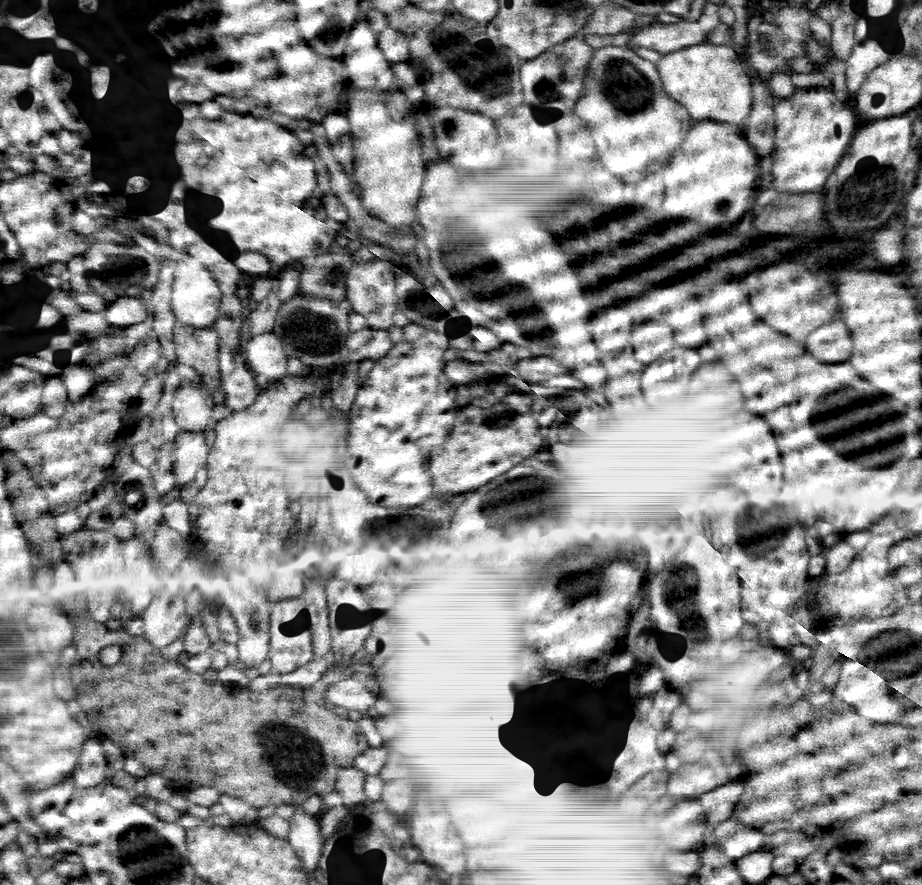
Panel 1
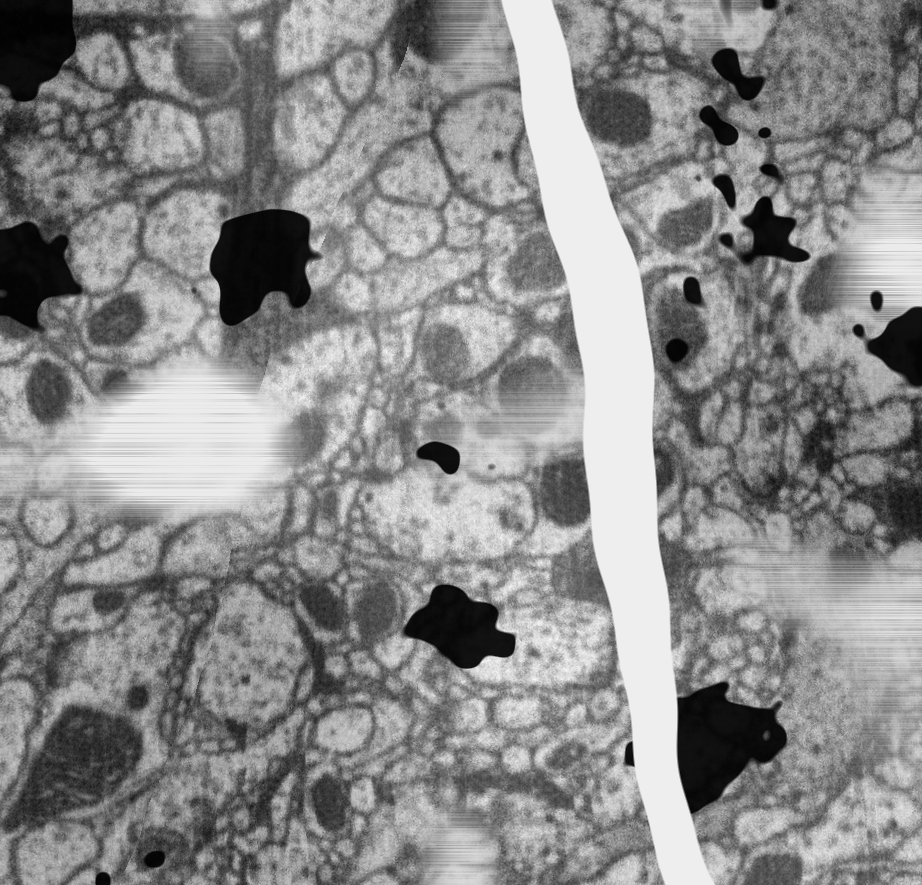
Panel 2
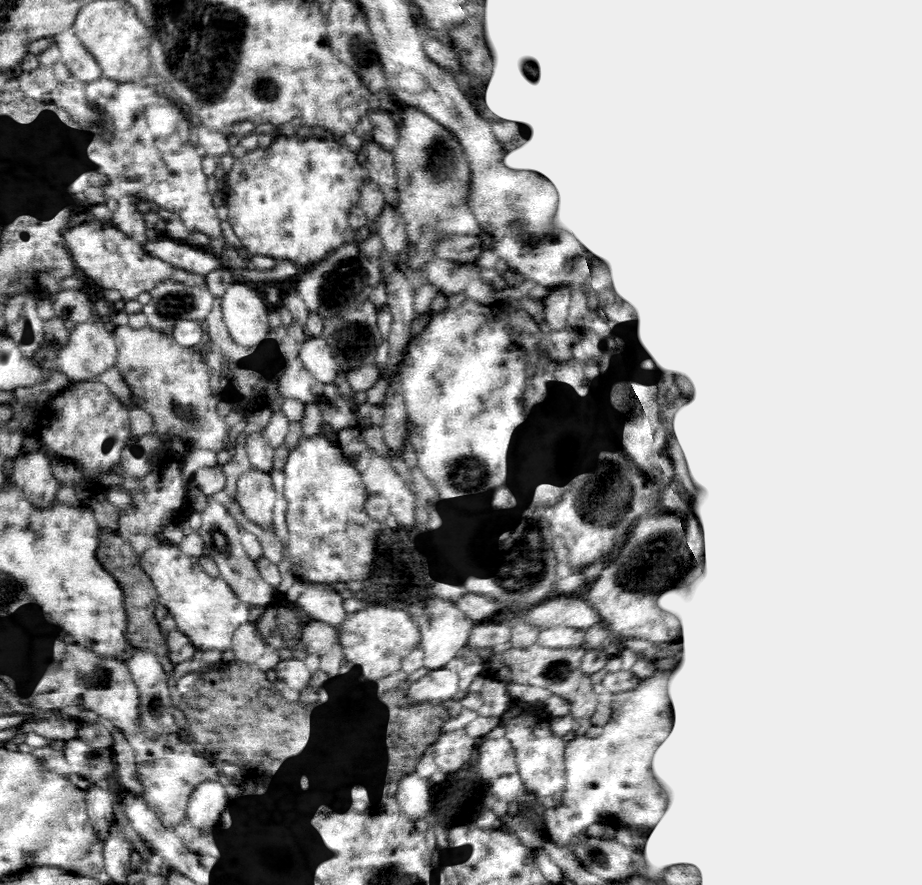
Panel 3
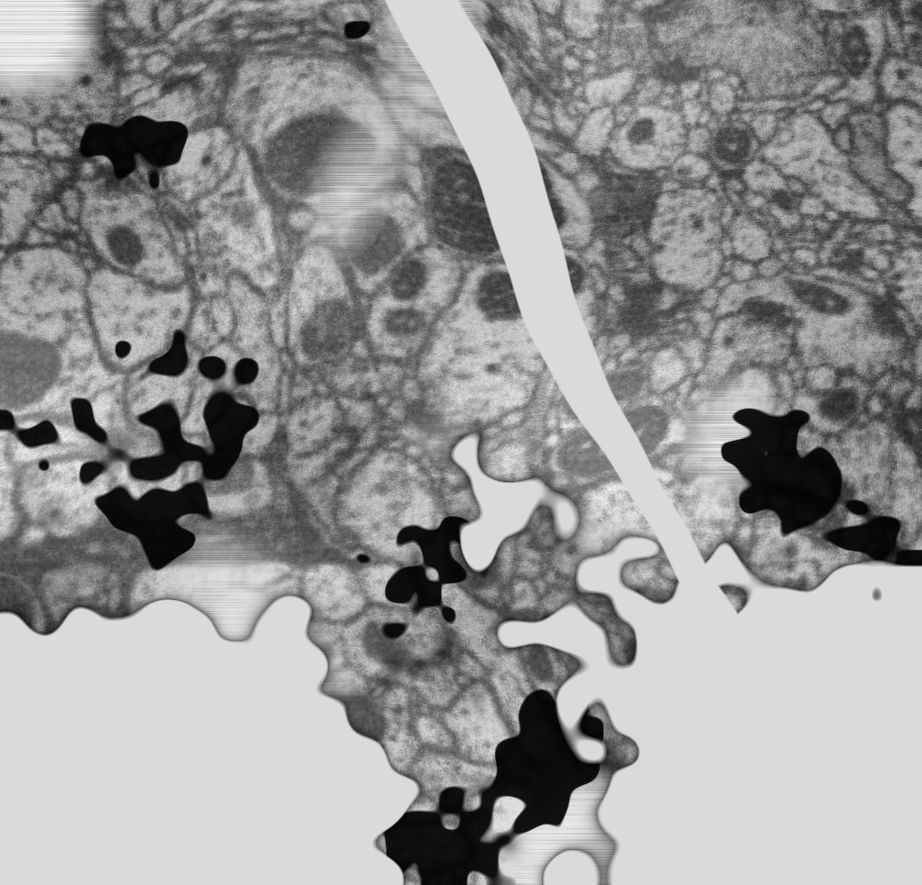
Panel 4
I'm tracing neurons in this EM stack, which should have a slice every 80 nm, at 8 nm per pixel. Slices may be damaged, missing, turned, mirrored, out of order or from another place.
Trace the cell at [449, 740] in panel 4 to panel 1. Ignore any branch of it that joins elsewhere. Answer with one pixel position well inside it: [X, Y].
[476, 1]

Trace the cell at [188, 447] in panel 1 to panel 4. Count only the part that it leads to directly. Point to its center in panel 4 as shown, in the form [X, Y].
[751, 244]

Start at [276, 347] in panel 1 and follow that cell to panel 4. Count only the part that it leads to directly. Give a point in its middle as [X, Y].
[668, 370]

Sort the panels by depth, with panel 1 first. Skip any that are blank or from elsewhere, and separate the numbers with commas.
1, 2, 3, 4

